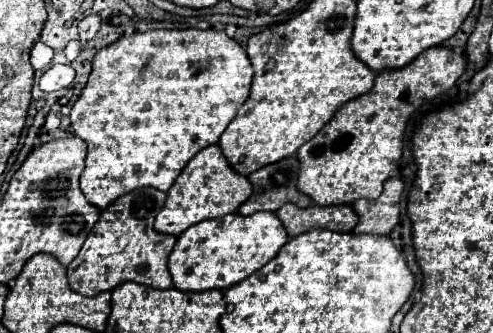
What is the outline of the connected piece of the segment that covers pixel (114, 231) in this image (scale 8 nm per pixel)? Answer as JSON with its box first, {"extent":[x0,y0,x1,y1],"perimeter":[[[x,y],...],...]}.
{"extent":[68,189,176,295],"perimeter":[[[134,189],[124,197],[116,199],[108,209],[102,209],[100,219],[86,237],[80,253],[68,265],[68,281],[76,293],[98,295],[110,291],[124,281],[136,281],[154,289],[172,287],[168,273],[168,255],[176,243],[176,237],[156,233],[154,217],[162,209],[166,193],[158,189]]]}

